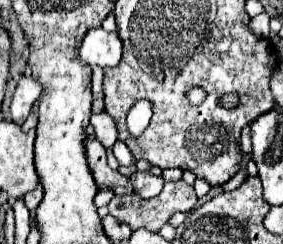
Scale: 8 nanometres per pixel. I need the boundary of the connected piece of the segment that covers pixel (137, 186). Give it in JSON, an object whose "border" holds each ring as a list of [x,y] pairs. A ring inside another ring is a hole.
{"border":[[[136,172],[132,174],[132,184],[134,184],[134,192],[140,194],[142,198],[154,198],[162,192],[162,178],[160,176],[152,176],[148,172]]]}

